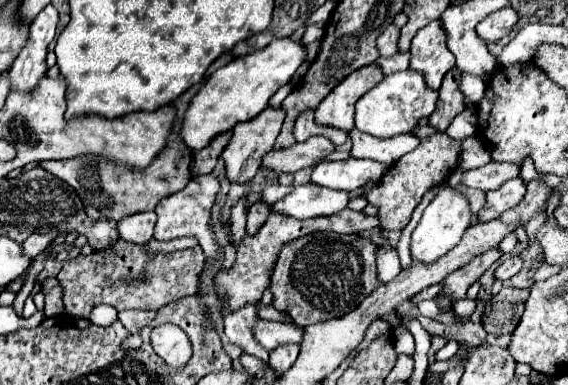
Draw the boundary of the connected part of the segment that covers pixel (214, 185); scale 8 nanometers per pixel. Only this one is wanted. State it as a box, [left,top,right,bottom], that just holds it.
[153,173,223,263]

